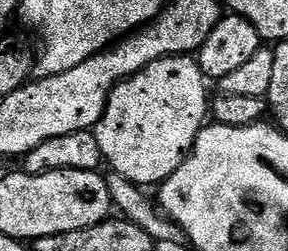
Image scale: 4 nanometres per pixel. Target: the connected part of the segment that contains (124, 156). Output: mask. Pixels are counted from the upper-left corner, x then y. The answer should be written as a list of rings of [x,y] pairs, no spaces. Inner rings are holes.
[[[172,55],[168,59],[158,59],[152,65],[148,65],[144,70],[134,76],[132,79],[127,79],[125,83],[118,84],[113,91],[110,92],[110,100],[106,102],[106,108],[102,114],[102,120],[98,122],[96,134],[100,141],[100,149],[102,150],[102,158],[108,164],[110,163],[110,171],[115,175],[122,175],[129,183],[139,185],[147,185],[146,183],[154,183],[160,185],[172,173],[176,173],[176,169],[180,169],[180,165],[186,160],[187,155],[194,150],[194,142],[196,137],[202,132],[204,124],[208,119],[208,98],[206,99],[206,86],[208,80],[202,73],[202,68],[198,66],[198,60],[194,57],[184,55]]]

